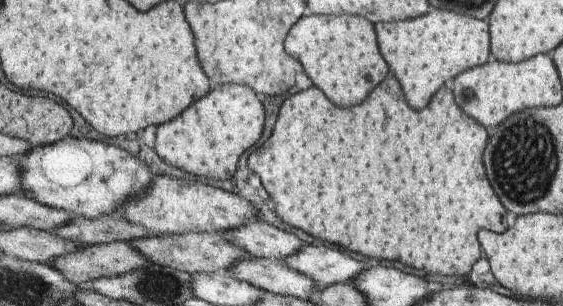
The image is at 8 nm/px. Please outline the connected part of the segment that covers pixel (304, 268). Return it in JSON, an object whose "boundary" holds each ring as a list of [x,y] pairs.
{"boundary":[[[305,244],[298,254],[282,259],[289,268],[315,280],[317,284],[328,287],[335,283],[351,283],[366,265],[355,260],[351,254],[325,244]]]}

